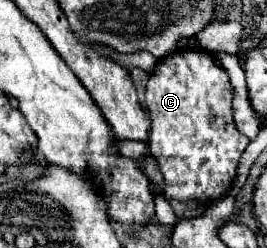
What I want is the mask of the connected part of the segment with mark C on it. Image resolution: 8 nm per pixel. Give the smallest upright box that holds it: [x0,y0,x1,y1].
[146,49,250,203]

